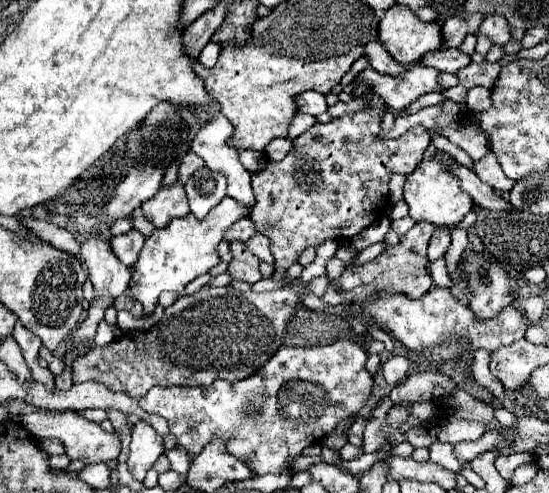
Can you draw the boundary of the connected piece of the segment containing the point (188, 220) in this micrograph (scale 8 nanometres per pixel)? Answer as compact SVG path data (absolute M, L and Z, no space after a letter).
M226 197L218 207L214 207L204 219L196 219L192 213L188 213L182 219L174 219L166 229L156 229L146 241L138 255L138 261L134 263L132 283L130 283L130 299L142 303L144 313L150 315L156 305L162 291L182 293L184 287L196 279L198 275L208 273L214 265L218 265L218 251L216 245L224 239L224 231L236 223L238 219L246 217L248 211L238 205L238 201Z

